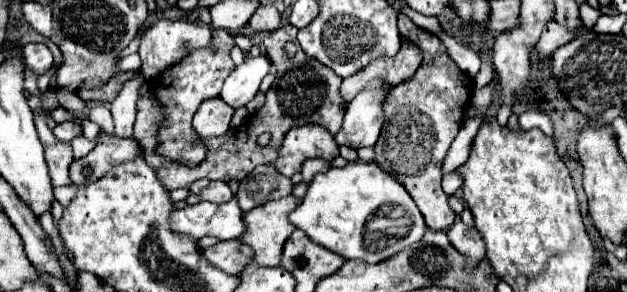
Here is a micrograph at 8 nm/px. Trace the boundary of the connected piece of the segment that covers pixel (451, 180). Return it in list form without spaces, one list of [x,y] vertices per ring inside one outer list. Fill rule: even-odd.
[[[450,172],[442,178],[442,188],[446,194],[454,194],[462,188],[462,176],[458,172]]]

